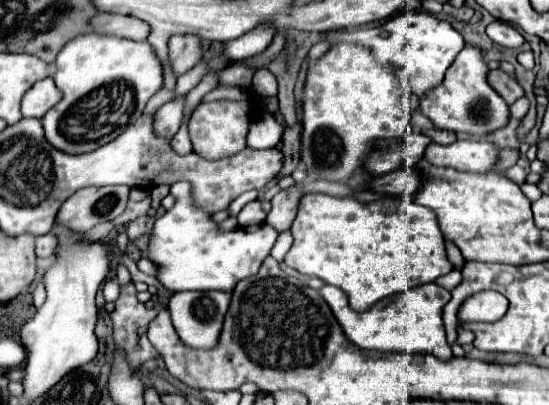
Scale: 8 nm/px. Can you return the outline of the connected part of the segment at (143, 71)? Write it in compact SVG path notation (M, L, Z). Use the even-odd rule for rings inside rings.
M81 34L57 54L55 86L63 98L43 118L45 138L67 154L83 154L115 140L143 112L147 100L163 86L163 70L147 42Z

